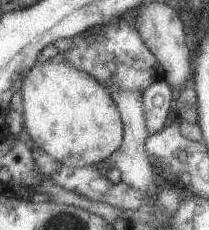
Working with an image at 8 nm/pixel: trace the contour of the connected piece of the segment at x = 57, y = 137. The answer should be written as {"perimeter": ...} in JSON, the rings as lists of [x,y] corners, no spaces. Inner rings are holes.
{"perimeter":[[[53,58],[34,63],[22,79],[20,89],[23,95],[25,138],[30,144],[42,148],[56,161],[72,167],[94,165],[98,161],[108,159],[122,145],[123,121],[111,91],[98,79],[88,75],[84,69],[80,71],[68,61],[54,61]]]}

